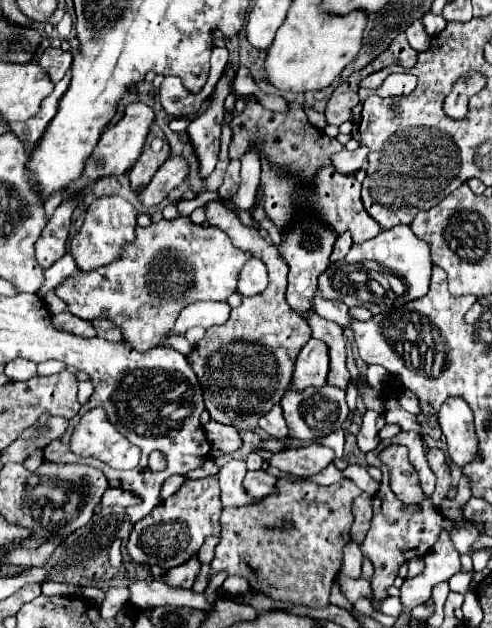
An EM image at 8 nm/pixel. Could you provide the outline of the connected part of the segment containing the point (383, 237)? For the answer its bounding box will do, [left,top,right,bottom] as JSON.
[343,224,433,302]

